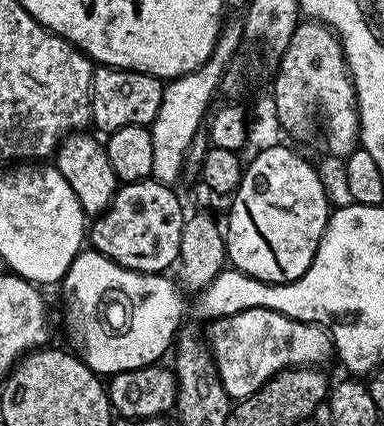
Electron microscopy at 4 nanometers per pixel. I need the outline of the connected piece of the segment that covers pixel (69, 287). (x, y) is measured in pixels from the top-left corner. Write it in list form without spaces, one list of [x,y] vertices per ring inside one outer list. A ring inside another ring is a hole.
[[[90,248],[84,249],[75,257],[61,283],[63,302],[67,305],[67,330],[75,341],[74,349],[78,357],[82,358],[92,372],[100,376],[110,376],[133,368],[154,366],[162,359],[159,357],[166,350],[168,353],[172,349],[180,329],[178,326],[183,322],[184,295],[180,287],[168,278],[163,274],[142,274],[119,266]]]

